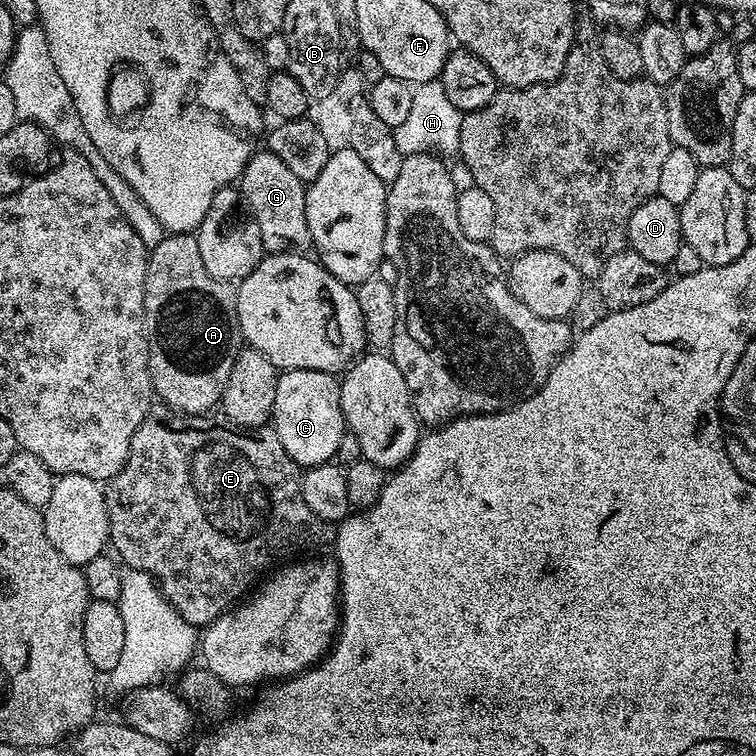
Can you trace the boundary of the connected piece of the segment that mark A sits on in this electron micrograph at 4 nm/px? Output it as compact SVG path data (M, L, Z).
M187 232L165 235L148 254L148 269L144 283L144 331L148 337L148 369L152 390L176 412L196 416L208 412L224 399L230 370L242 347L236 288L227 280L214 278L202 263L196 236Z

